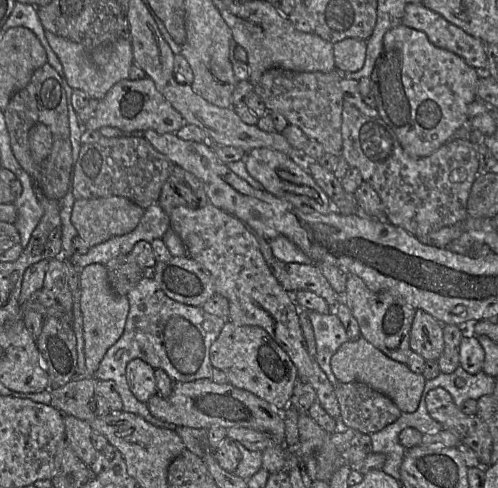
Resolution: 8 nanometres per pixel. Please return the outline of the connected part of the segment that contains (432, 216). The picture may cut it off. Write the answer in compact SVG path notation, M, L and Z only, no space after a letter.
M347 102L343 103L341 136L341 156L350 167L359 170L363 181L378 194L383 206L384 220L393 226L400 227L419 239L442 227L460 224L467 217L469 190L477 175L482 173L474 144L470 140L452 139L428 156L411 158L380 117L367 117Z

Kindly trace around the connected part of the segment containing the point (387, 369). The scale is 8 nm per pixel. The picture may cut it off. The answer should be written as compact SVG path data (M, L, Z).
M363 337L343 343L330 359L337 382L361 382L389 397L401 412L412 413L418 408L426 379L414 373L406 364L387 357Z

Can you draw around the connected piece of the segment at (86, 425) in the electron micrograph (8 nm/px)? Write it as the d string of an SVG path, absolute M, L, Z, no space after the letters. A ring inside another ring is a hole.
M64 415L67 443L75 454L89 466L97 457L98 451L92 444L93 429L89 422L72 415Z

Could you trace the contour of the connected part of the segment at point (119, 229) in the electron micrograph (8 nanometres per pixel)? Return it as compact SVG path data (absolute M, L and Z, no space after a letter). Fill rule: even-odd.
M121 196L75 200L71 212L71 223L88 248L106 240L133 231L141 220L145 209Z

